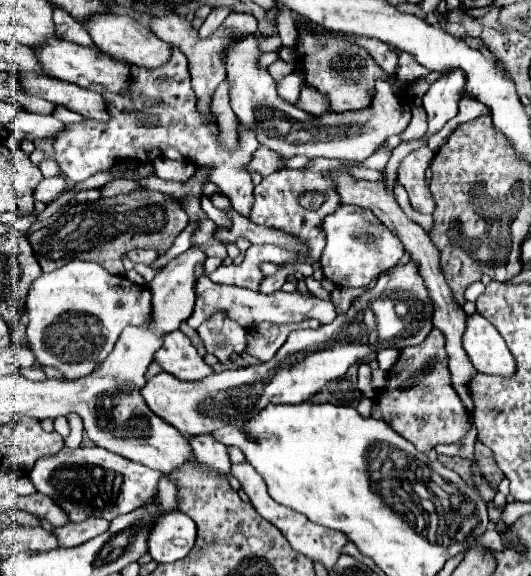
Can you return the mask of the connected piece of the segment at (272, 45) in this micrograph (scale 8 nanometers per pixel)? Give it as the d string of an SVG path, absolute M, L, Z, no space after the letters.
M275 34L266 39L259 39L259 48L263 53L277 51L282 47L281 39L278 34Z

